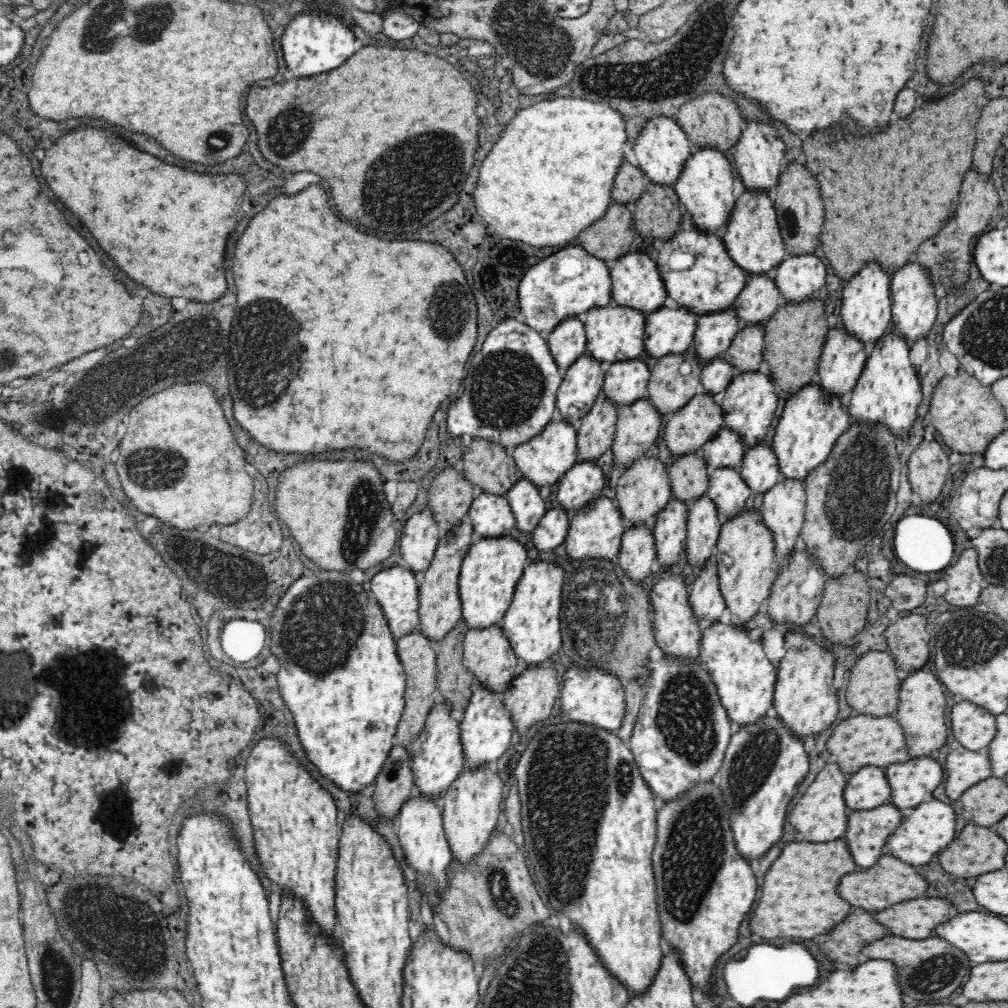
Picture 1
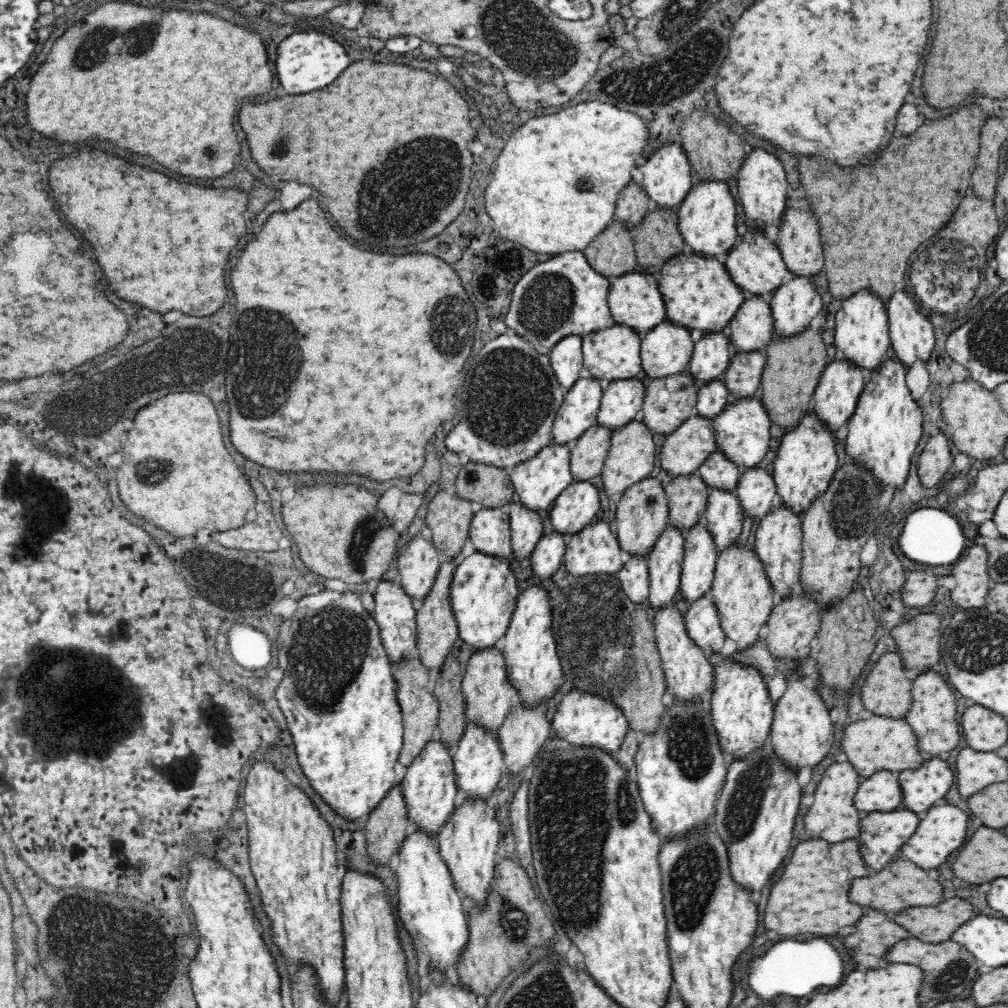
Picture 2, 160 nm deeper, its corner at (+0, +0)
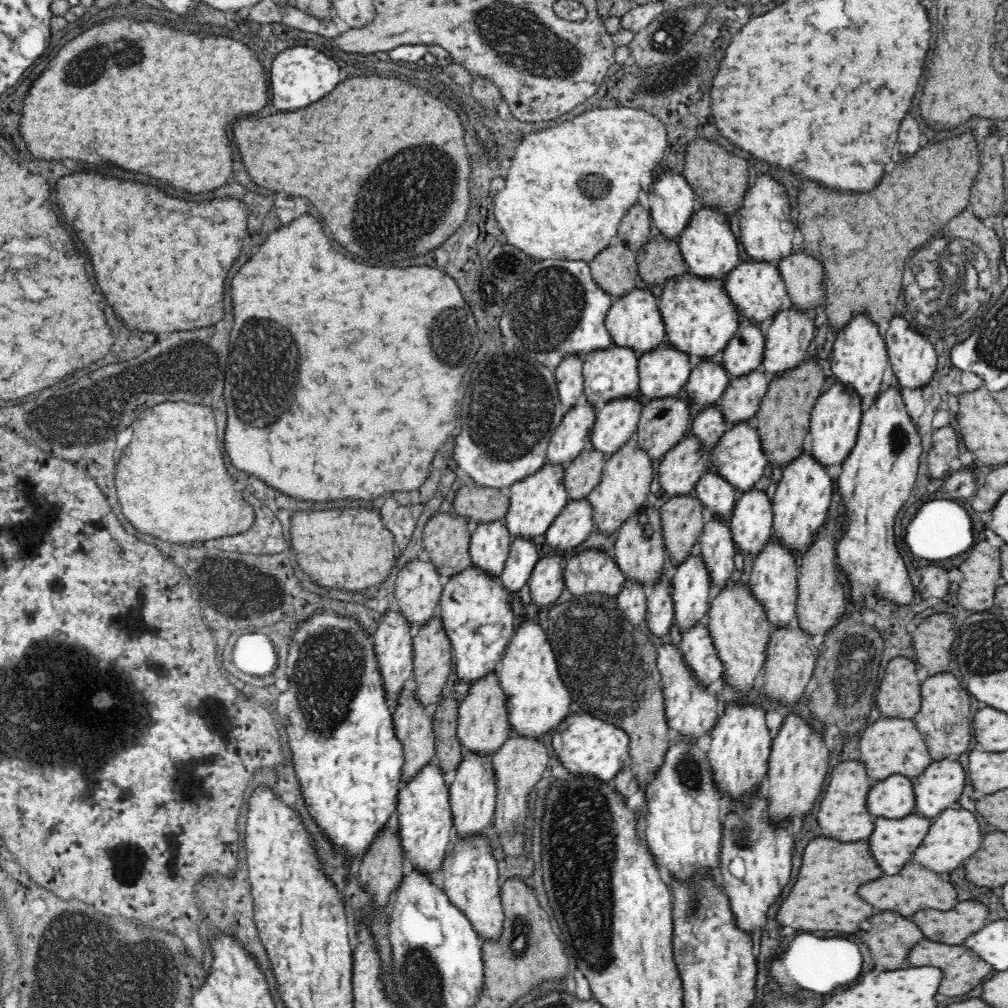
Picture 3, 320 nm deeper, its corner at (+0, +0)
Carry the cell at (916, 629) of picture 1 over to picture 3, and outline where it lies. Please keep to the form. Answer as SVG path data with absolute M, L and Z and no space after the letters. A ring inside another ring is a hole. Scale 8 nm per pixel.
M946 612L934 613L911 628L916 658L932 676L946 672L950 666L950 650L956 640L954 628L958 628L954 615Z

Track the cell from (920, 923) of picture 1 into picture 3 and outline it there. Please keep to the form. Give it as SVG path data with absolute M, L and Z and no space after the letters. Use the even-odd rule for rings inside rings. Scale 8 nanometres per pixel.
M960 902L948 912L920 910L912 916L926 938L944 944L964 944L968 936L984 928L990 909L983 902Z

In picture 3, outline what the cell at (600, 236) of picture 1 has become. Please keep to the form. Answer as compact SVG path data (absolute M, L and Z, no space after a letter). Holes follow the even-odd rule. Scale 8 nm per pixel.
M615 241L606 247L588 266L596 285L614 299L641 286L636 254L623 242Z

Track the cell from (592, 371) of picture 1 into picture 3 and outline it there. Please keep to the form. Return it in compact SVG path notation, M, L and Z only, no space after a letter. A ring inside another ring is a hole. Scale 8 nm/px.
M584 399L576 403L553 430L545 462L566 468L587 446L590 446L597 411Z

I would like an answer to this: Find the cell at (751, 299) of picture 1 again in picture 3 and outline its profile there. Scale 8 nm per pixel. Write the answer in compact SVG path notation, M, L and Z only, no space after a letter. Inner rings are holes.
M740 319L738 330L723 350L723 369L731 379L738 380L756 372L763 360L764 342L756 323Z

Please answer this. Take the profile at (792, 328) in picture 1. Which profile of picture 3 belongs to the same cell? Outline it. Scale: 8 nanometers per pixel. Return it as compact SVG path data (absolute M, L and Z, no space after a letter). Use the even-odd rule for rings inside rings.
M804 360L804 364L800 364L796 370L769 382L769 388L762 400L756 418L754 418L753 425L761 441L760 449L766 455L766 462L772 469L782 472L802 454L804 439L810 432L811 412L822 394L822 385L825 383L828 374L828 368L819 366L816 361L808 360L808 362L805 362Z

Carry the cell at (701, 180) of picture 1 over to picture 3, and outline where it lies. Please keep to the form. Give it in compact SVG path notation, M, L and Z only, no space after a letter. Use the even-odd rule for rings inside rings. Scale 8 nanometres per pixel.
M699 206L691 218L690 224L684 229L679 240L682 258L688 265L687 272L700 279L724 281L727 274L740 264L740 248L730 229L728 217L714 209L704 209Z

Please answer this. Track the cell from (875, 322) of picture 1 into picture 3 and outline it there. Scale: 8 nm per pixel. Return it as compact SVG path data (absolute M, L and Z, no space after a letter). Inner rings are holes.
M860 313L837 334L828 373L834 376L839 384L854 392L864 406L870 408L870 405L880 398L884 370L888 368L888 363L886 345L878 326Z

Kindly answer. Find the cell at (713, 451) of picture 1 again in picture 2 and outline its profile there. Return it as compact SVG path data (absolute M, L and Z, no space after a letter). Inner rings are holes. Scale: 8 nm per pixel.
M714 451L697 470L700 479L708 485L708 489L722 491L736 490L742 472L734 463L728 461L720 451Z

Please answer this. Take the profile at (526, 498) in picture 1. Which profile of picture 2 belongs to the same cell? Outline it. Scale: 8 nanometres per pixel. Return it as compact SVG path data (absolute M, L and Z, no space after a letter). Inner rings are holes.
M520 503L510 504L512 564L515 568L531 558L540 537L543 535L542 518L536 512L527 510Z

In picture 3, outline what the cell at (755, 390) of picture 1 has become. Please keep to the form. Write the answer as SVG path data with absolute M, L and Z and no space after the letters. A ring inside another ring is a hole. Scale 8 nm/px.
M738 423L730 426L730 430L722 436L718 446L714 447L711 455L712 466L716 468L716 473L734 486L738 496L754 489L754 485L764 474L766 468L766 455L760 449L761 441L756 433L753 423Z

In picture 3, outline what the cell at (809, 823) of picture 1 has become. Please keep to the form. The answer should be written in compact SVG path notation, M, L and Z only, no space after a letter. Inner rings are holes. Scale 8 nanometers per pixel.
M842 758L838 760L838 764L832 768L830 782L817 814L817 823L824 828L826 836L832 836L844 842L858 842L858 840L870 838L870 834L874 832L874 818L866 810L866 796L872 788L870 778L862 761L847 761Z

